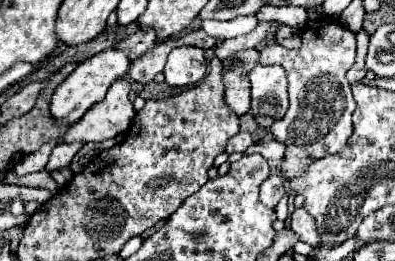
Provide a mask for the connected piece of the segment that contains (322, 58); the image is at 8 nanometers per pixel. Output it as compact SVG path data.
M321 16L317 20L307 20L307 26L301 30L301 48L283 48L279 44L273 46L265 46L261 50L261 64L281 64L287 72L287 80L289 80L289 112L277 120L271 126L271 132L275 136L275 140L281 140L289 146L285 160L281 162L281 174L287 178L295 178L297 174L301 174L313 160L323 158L327 154L339 152L345 142L349 142L349 134L353 134L353 126L351 126L351 114L355 110L355 102L353 102L353 94L351 94L351 86L345 78L347 70L355 64L355 32L351 32L347 26L343 26L341 22L337 22L337 16Z

